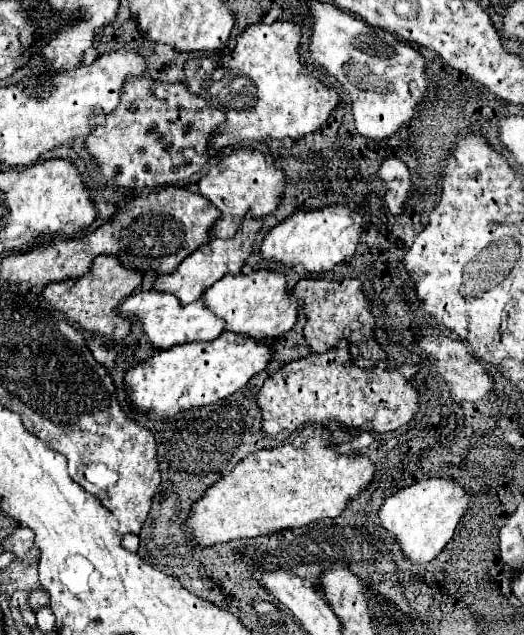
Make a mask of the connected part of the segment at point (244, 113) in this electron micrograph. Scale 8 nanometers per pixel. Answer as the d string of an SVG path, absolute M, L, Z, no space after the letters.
M275 21L271 25L257 23L249 25L239 37L237 45L231 53L225 55L213 55L213 57L197 57L185 63L185 75L187 75L187 87L201 95L211 107L217 107L225 111L227 121L215 131L213 143L215 145L237 145L245 141L265 141L265 139L299 139L313 131L317 131L331 115L331 111L339 105L339 95L335 89L325 87L321 81L317 81L305 65L299 61L299 47L301 41L301 27L291 21Z

